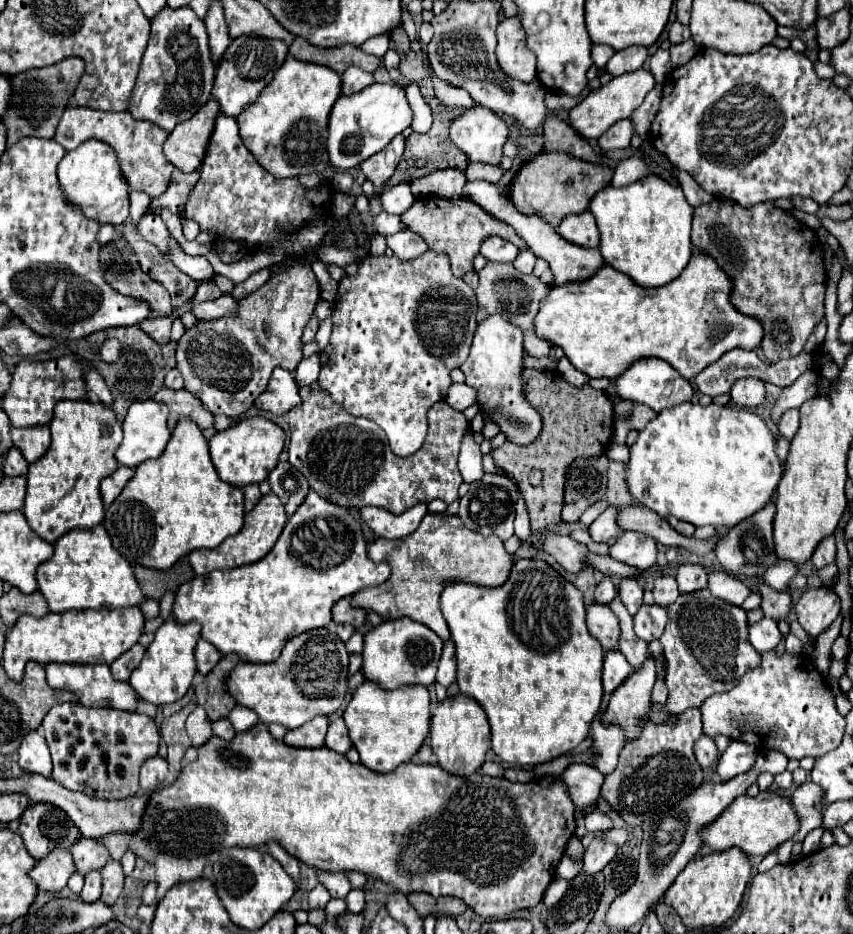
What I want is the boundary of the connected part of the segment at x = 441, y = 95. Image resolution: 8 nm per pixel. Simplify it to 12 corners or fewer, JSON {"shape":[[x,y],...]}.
{"shape":[[436,78],[435,95],[444,108],[462,105],[470,109],[474,101],[464,89]]}

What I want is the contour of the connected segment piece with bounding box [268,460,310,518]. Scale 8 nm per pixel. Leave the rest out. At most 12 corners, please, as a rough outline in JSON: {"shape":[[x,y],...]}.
{"shape":[[278,462],[268,482],[288,518],[306,500],[308,480]]}

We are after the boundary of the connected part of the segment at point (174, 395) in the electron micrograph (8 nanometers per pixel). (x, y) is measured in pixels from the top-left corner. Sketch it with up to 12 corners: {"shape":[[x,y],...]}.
{"shape":[[162,388],[154,400],[170,408],[170,430],[190,418],[200,430],[214,416],[188,390]]}

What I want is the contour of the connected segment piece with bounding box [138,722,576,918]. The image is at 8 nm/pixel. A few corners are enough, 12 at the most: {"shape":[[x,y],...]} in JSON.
{"shape":[[266,724],[150,796],[178,858],[282,848],[494,918],[576,830],[560,776],[388,774]]}

